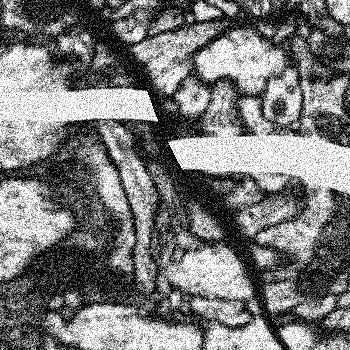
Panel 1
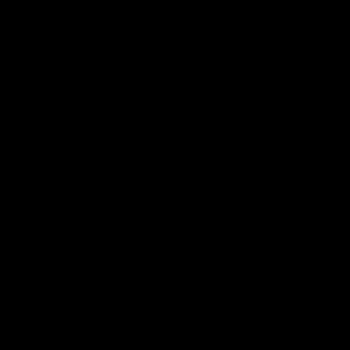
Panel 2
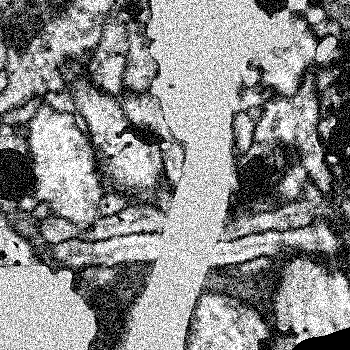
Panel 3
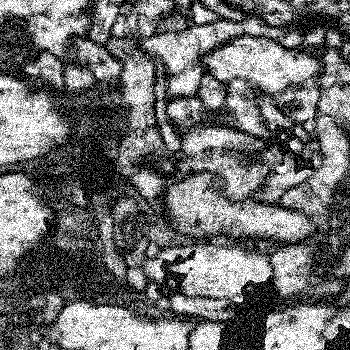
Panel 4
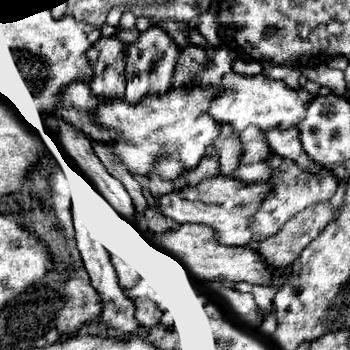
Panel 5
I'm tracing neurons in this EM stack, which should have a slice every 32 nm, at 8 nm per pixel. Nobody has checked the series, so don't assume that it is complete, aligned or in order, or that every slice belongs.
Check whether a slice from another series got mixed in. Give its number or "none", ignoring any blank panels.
none

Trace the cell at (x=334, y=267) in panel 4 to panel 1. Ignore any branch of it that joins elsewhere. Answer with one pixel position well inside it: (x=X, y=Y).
(x=336, y=239)

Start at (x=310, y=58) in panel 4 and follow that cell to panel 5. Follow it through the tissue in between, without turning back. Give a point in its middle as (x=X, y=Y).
(x=271, y=103)

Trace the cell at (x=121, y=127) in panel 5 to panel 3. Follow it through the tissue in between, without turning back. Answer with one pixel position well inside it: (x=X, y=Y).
(x=294, y=117)

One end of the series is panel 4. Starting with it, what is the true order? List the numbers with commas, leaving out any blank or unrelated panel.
4, 1, 3, 5

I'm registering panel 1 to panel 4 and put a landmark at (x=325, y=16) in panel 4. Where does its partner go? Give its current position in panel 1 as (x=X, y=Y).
(x=296, y=6)

